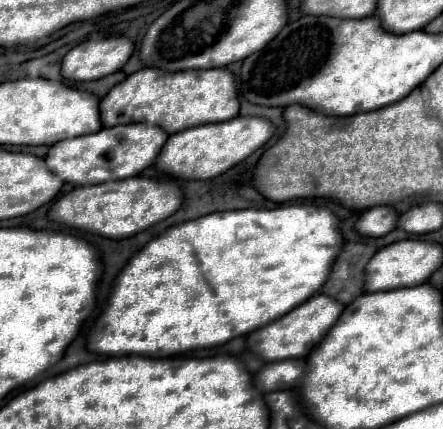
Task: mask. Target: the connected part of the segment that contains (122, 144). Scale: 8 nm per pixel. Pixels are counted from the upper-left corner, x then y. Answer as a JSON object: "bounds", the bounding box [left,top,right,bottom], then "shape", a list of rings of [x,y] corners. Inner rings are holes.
{"bounds":[44,123,168,185],"shape":[[[130,123],[130,125],[110,127],[110,129],[104,127],[98,133],[64,139],[64,141],[52,145],[48,149],[44,161],[66,183],[96,185],[96,183],[104,183],[104,181],[116,181],[116,179],[128,179],[128,177],[140,175],[144,169],[154,165],[156,155],[160,153],[166,139],[168,139],[168,135],[164,129],[146,125],[146,123]]]}

